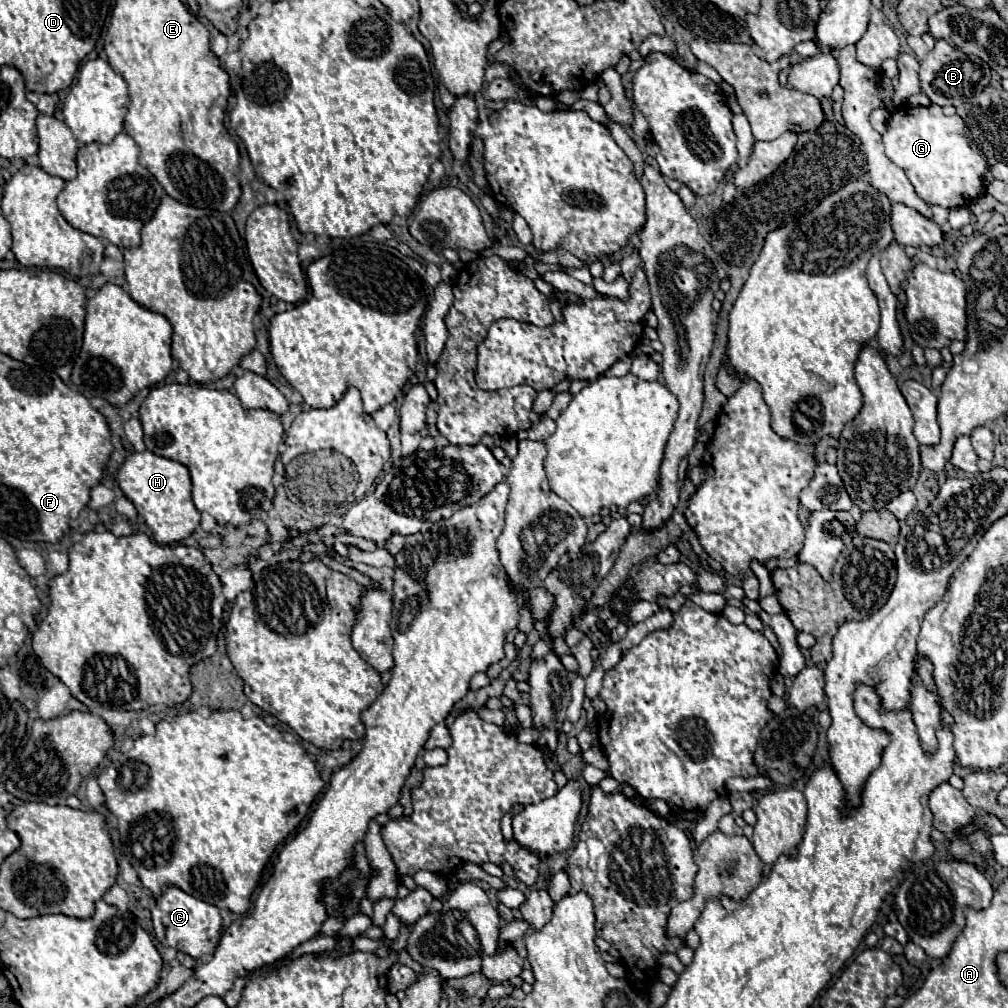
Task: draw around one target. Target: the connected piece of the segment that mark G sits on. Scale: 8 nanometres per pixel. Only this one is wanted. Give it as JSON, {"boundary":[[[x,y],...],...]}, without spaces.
{"boundary":[[[937,104],[927,108],[901,106],[893,112],[895,114],[891,114],[883,134],[885,154],[905,170],[915,192],[919,192],[929,204],[943,208],[971,204],[985,190],[983,170],[987,162],[979,152],[971,150],[961,116],[945,116]]]}

